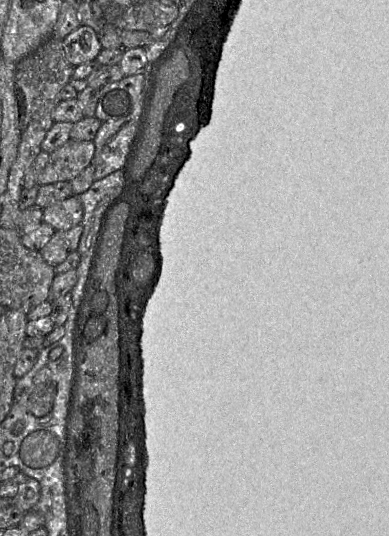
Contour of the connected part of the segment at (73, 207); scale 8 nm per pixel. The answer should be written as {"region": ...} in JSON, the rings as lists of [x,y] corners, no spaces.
{"region":[[[71,195],[43,208],[43,222],[52,226],[55,231],[69,230],[81,224],[84,210],[78,196]]]}

